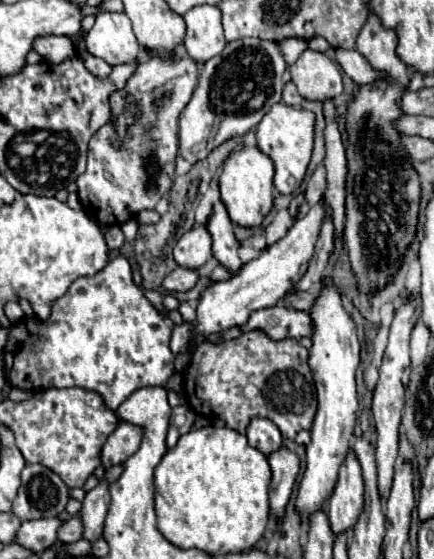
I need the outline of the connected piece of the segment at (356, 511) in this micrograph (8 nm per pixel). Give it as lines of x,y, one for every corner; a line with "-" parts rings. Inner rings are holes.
350,451
340,467
336,489
328,501
328,521
334,535
350,531
364,509
364,481
356,455

